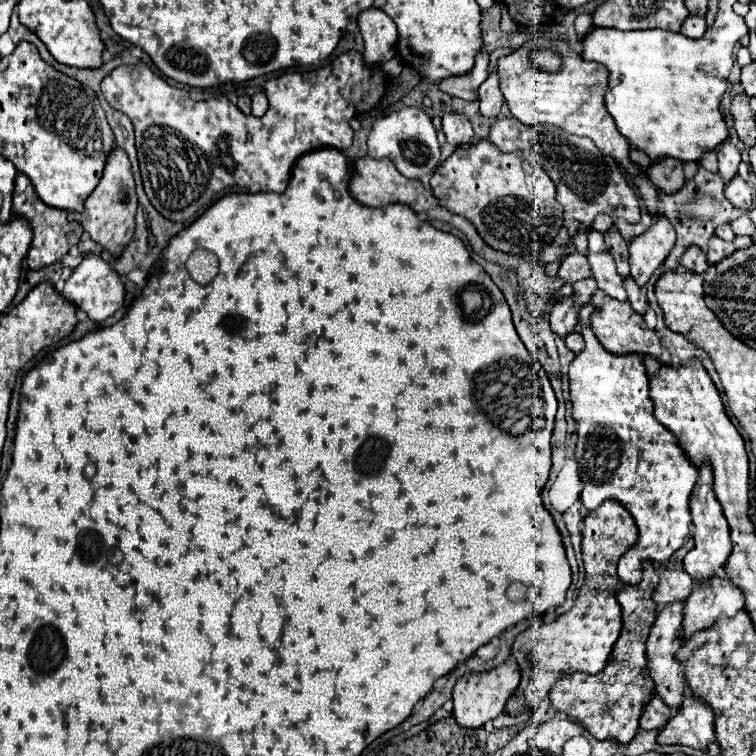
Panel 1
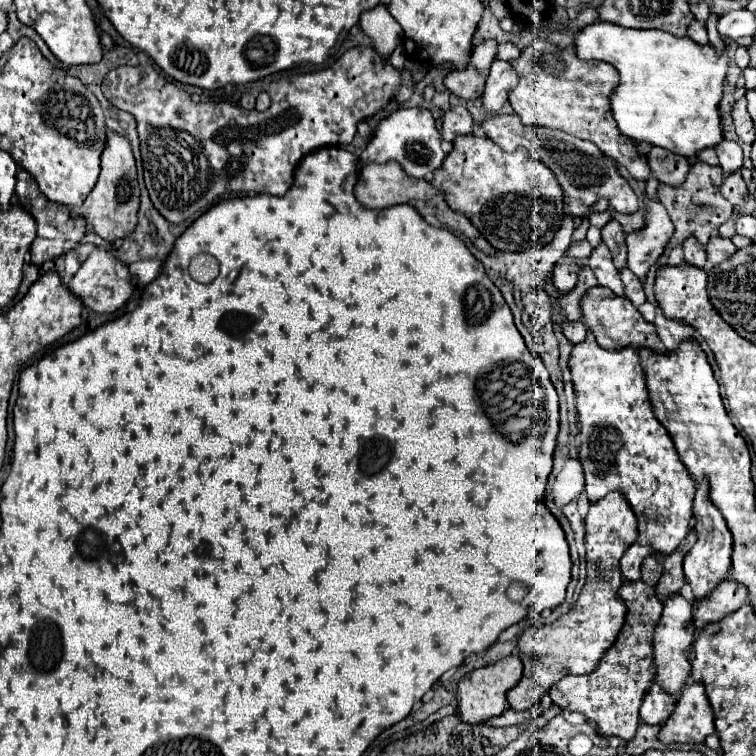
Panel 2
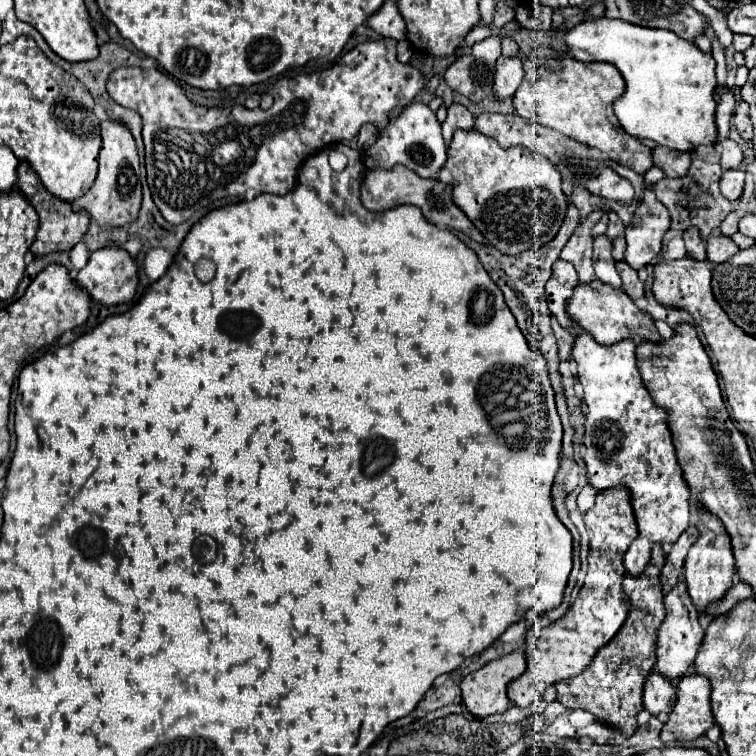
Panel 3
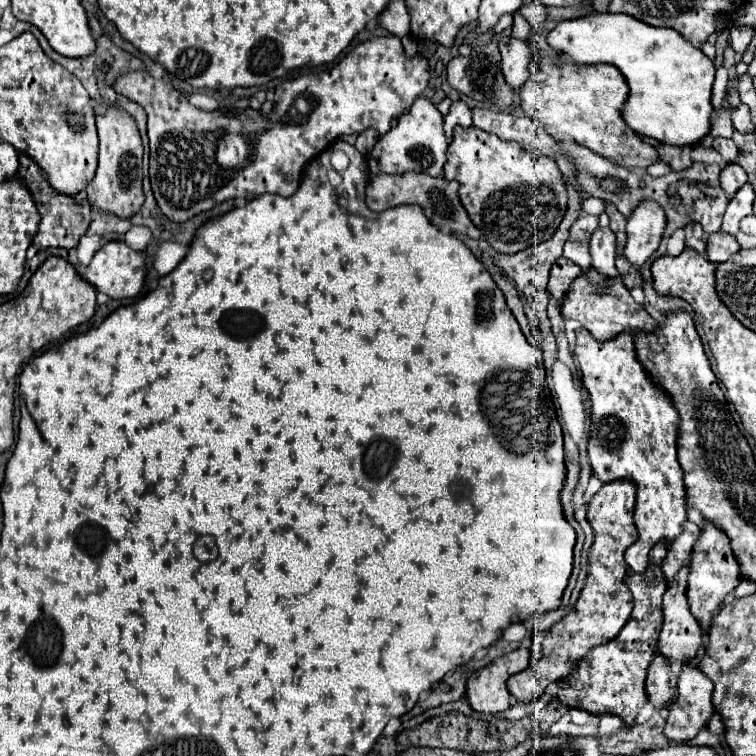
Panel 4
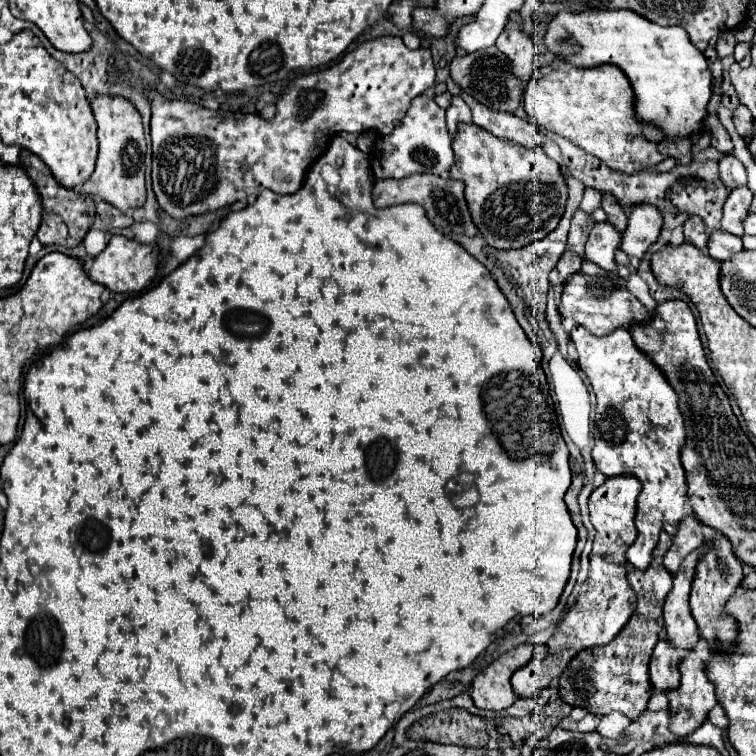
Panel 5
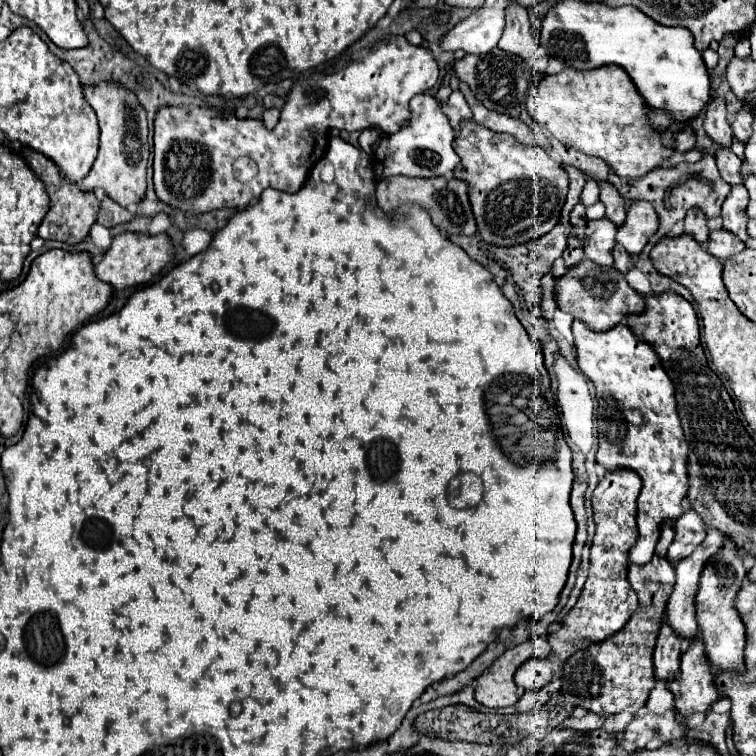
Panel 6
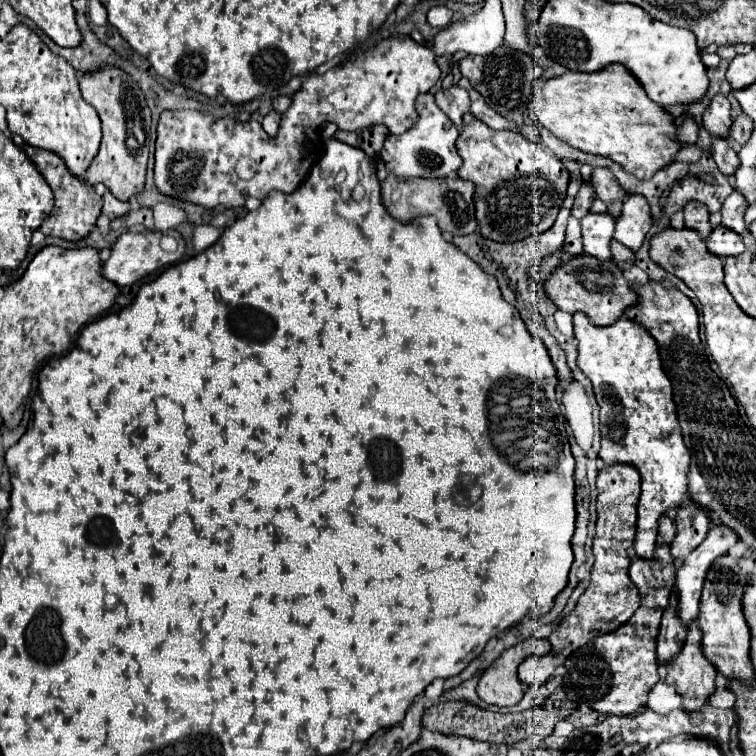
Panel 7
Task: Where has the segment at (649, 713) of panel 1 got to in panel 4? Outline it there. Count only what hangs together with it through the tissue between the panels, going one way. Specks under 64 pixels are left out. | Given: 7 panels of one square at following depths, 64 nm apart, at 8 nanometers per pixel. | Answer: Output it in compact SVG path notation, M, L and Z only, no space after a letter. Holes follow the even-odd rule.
M656 652L654 660L650 662L646 688L650 702L658 708L666 706L676 696L676 684L678 684L678 670L672 670L670 658Z

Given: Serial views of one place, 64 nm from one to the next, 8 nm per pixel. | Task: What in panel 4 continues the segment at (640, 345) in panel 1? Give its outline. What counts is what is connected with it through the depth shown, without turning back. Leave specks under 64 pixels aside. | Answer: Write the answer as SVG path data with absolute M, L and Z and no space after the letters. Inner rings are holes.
M586 272L586 274L580 274L572 282L572 286L560 306L560 312L564 318L578 320L596 340L610 340L620 332L632 334L636 330L644 330L644 332L656 330L656 320L640 304L634 302L630 292L628 292L628 300L622 296L616 296L616 294L612 294L612 286L608 284L608 278L604 278L600 282L596 282L596 278L598 276L594 276L592 272Z

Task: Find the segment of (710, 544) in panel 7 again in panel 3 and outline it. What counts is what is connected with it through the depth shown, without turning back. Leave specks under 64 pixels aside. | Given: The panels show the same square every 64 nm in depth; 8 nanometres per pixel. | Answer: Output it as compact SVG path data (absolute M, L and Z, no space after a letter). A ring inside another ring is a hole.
M678 580L678 584L664 594L664 606L666 606L666 618L662 622L662 626L658 628L658 644L656 644L656 670L660 674L664 674L670 680L676 680L680 676L684 676L688 672L688 668L692 666L700 644L704 640L704 628L700 626L700 614L696 612L688 592L686 592L686 584L684 580Z

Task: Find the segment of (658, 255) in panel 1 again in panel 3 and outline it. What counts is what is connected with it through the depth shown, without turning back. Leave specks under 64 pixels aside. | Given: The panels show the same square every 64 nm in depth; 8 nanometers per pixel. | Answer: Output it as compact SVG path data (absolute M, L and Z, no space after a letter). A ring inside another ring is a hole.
M652 166L645 173L646 190L644 198L640 200L634 216L632 216L632 224L626 226L626 262L634 268L640 270L646 264L650 264L656 254L660 252L662 246L662 236L666 234L666 230L670 228L670 216L668 210L664 208L664 204L660 204L660 200L656 200L656 196L652 196L650 186L664 177L663 171L657 166Z

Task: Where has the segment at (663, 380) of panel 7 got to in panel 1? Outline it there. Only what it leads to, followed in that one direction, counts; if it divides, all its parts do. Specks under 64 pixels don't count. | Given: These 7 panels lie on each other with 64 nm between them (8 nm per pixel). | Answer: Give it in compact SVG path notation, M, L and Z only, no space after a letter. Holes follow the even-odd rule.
M590 302L580 311L580 324L586 346L582 352L574 356L570 362L570 400L572 400L572 418L576 420L576 460L580 464L580 478L584 482L582 488L582 504L586 510L596 510L604 500L614 498L626 506L626 510L634 516L640 536L636 544L620 558L618 562L618 578L624 584L640 582L640 564L642 560L652 560L666 564L670 556L684 546L690 534L690 494L698 480L698 470L688 464L684 452L680 452L680 444L676 444L676 436L668 432L652 414L652 400L648 396L648 376L638 354L614 356L598 344L592 328L590 315L594 308Z

